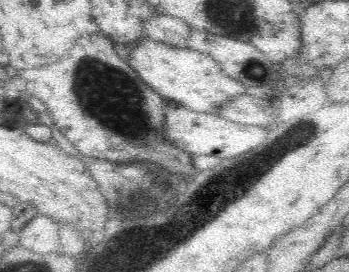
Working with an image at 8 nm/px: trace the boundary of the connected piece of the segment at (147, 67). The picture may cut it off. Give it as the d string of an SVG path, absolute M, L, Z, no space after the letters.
M144 37L123 52L140 79L166 102L174 102L196 113L218 114L233 99L249 92L242 82L228 77L212 57L186 46L178 47Z

